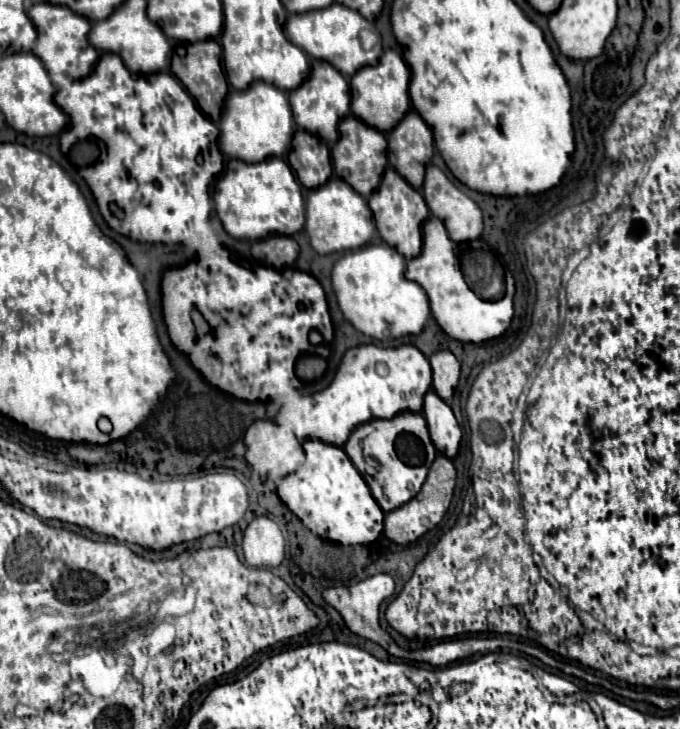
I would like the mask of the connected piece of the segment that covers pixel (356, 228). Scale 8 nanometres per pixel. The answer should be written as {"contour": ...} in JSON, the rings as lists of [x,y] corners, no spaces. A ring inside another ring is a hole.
{"contour":[[[334,176],[332,180],[328,180],[328,184],[322,184],[320,188],[308,192],[304,230],[310,238],[310,246],[318,254],[332,254],[332,252],[354,250],[364,246],[376,232],[376,226],[372,220],[372,212],[366,204],[366,198],[360,196],[344,180]]]}

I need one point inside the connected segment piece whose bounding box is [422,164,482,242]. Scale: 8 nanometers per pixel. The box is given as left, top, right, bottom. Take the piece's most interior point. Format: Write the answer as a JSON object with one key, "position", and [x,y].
{"position":[461,216]}

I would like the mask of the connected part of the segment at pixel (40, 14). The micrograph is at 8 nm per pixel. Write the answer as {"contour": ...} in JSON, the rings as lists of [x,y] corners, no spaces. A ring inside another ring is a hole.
{"contour":[[[48,2],[32,4],[28,8],[28,16],[32,24],[36,24],[36,32],[38,32],[38,40],[32,48],[32,54],[42,60],[48,74],[66,74],[68,78],[78,80],[88,76],[88,72],[92,72],[98,60],[98,52],[88,42],[90,22],[84,20],[84,16],[76,16],[70,8]]]}

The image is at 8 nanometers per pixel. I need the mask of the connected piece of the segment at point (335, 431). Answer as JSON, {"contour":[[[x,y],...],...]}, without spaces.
{"contour":[[[362,344],[348,348],[332,382],[316,394],[302,396],[286,420],[300,440],[318,438],[342,446],[358,424],[372,418],[396,416],[400,410],[420,410],[430,388],[430,364],[416,346],[402,344],[396,348],[382,348],[376,344]]]}

